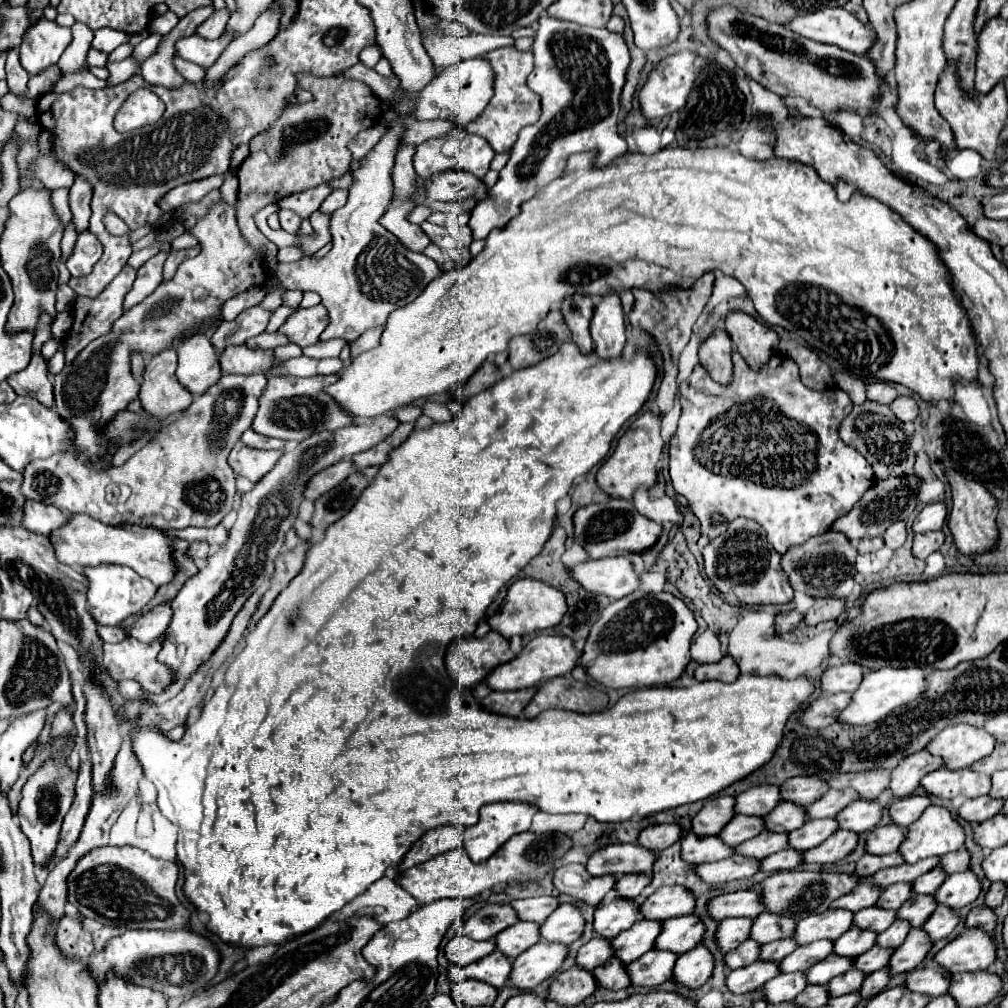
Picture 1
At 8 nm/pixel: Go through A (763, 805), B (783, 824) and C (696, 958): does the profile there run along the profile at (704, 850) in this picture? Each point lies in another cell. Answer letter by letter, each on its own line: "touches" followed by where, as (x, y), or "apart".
A: apart
B: apart
C: apart

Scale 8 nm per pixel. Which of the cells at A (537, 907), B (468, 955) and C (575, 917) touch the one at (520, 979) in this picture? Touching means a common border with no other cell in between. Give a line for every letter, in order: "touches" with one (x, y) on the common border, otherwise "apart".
A: apart
B: apart
C: touches (555, 942)

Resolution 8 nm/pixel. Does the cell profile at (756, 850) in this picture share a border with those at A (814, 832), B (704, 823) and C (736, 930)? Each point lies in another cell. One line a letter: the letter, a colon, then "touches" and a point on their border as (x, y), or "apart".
A: touches (788, 840)
B: apart
C: apart

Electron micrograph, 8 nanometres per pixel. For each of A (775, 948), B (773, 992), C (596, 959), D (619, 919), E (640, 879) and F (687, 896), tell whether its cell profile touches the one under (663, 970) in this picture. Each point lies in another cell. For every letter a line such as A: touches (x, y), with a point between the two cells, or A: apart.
A: apart
B: apart
C: apart
D: apart
E: apart
F: apart

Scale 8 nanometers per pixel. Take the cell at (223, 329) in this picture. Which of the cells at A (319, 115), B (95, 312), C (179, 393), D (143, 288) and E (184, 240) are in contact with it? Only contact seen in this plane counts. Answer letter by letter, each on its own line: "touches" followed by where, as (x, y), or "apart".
A: touches (265, 307)
B: apart
C: apart
D: apart
E: apart

